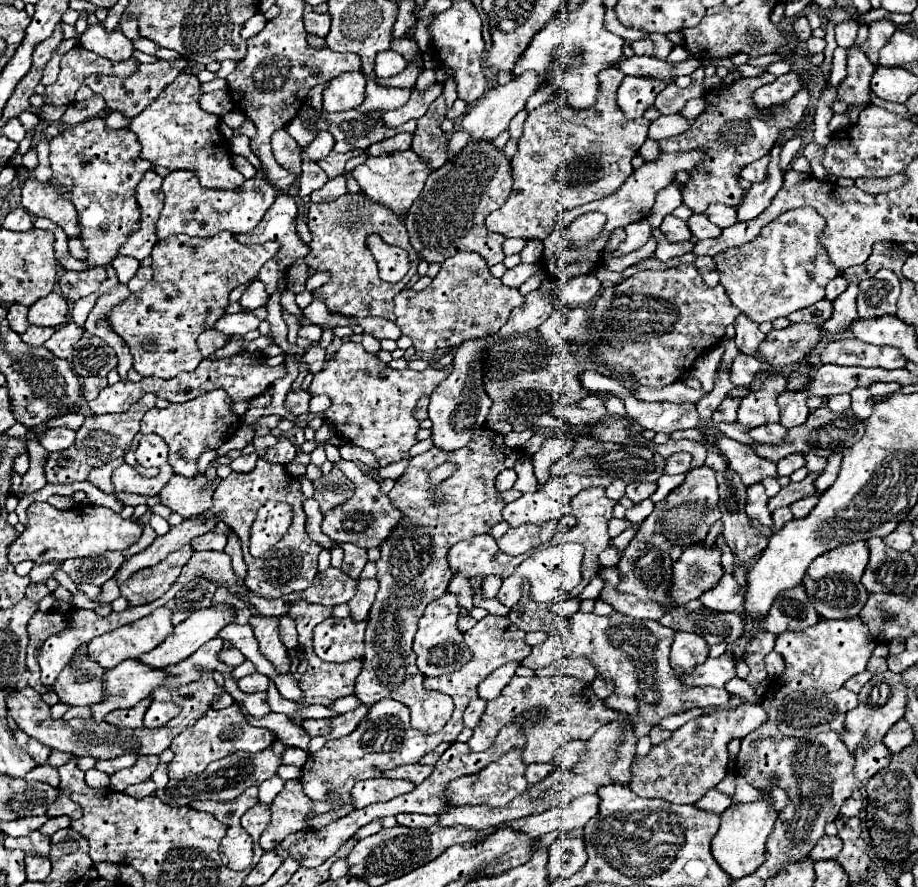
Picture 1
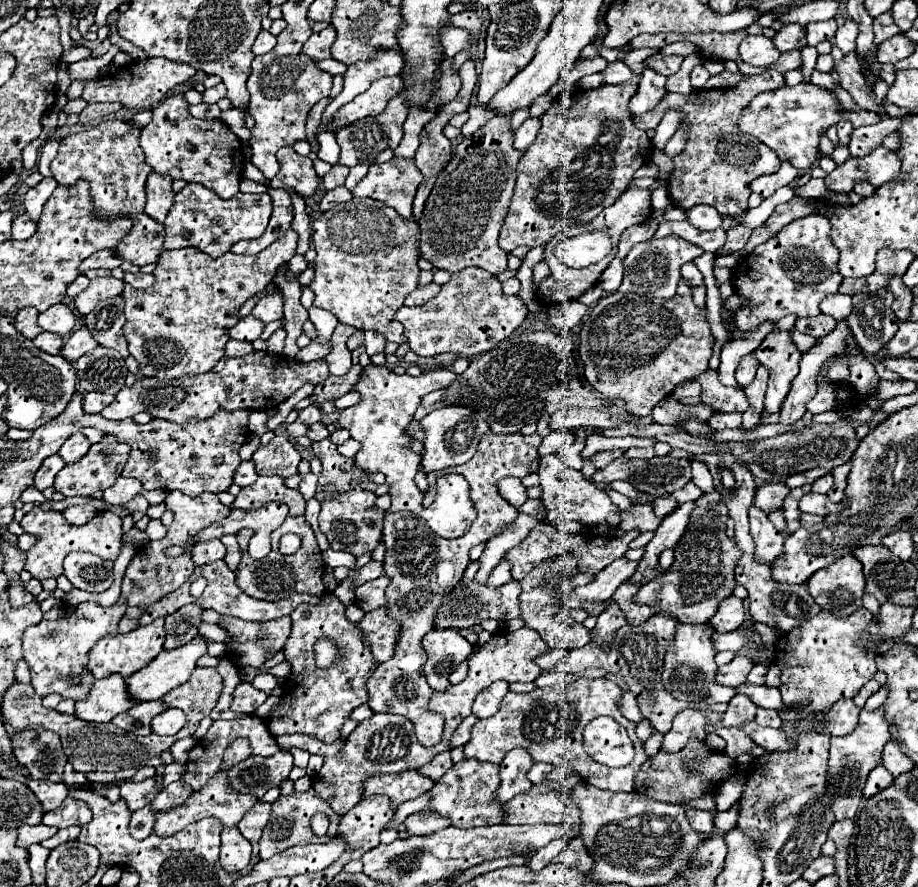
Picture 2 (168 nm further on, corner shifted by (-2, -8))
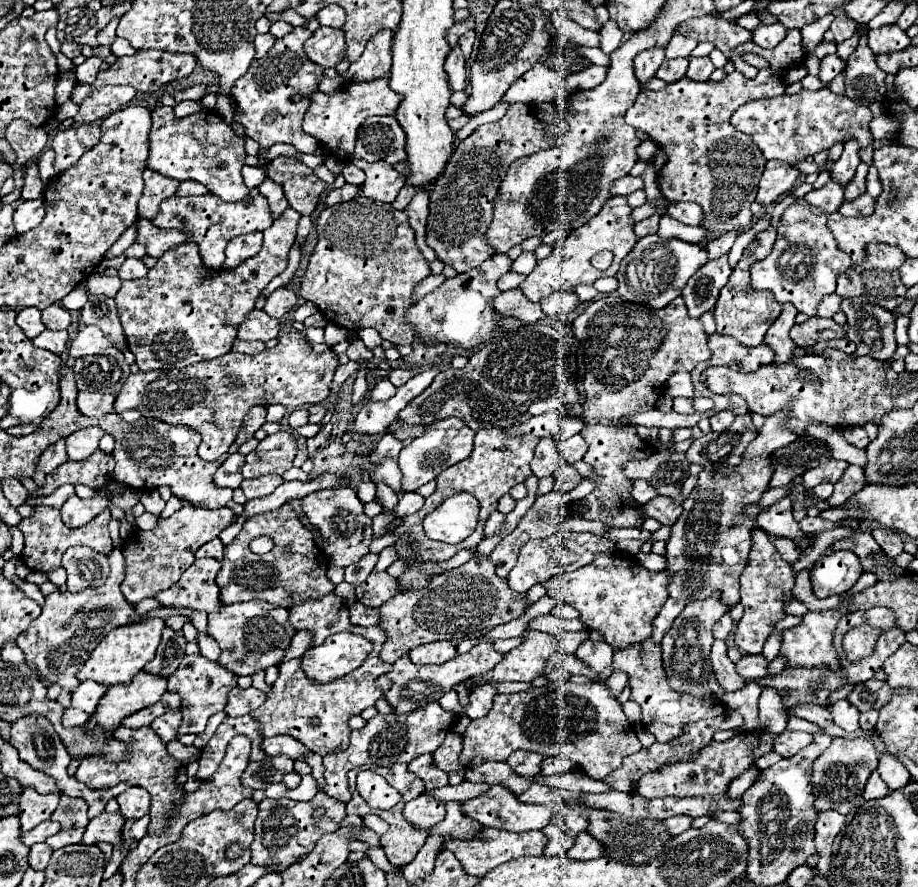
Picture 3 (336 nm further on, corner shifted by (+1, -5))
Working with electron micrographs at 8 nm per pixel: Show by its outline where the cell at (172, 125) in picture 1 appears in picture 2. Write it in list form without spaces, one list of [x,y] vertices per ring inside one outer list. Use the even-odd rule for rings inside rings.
[[[181,93],[167,97],[165,101],[161,101],[153,109],[151,123],[141,129],[141,149],[145,153],[147,165],[151,165],[151,169],[155,173],[169,175],[171,179],[183,179],[187,183],[191,183],[191,181],[201,183],[207,189],[213,189],[223,199],[231,199],[233,195],[239,193],[239,181],[241,181],[241,173],[243,173],[243,145],[241,145],[241,141],[229,131],[229,127],[223,121],[195,119],[189,113],[189,103],[185,101],[185,97]]]

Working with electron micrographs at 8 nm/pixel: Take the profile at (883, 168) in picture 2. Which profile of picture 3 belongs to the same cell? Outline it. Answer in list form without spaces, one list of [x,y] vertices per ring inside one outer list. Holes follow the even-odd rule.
[[[830,180],[824,188],[808,192],[804,196],[804,200],[810,204],[810,210],[816,208],[816,212],[820,212],[820,214],[832,214],[844,202],[844,188]]]

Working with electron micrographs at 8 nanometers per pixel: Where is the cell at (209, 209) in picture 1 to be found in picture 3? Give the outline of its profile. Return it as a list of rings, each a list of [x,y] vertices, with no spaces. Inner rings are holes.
[[[214,194],[204,196],[170,196],[160,204],[160,212],[152,218],[152,224],[158,228],[176,228],[188,232],[192,242],[198,242],[200,256],[208,268],[222,268],[226,244],[240,234],[262,232],[272,224],[272,214],[268,200],[264,196],[246,196],[240,202],[224,202]]]

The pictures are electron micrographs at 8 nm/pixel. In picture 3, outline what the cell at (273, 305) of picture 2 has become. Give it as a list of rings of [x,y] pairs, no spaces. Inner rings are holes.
[[[278,288],[274,290],[268,298],[266,298],[266,306],[264,312],[272,318],[282,318],[286,312],[290,312],[294,306],[298,304],[298,296],[296,292],[292,292],[290,288]]]

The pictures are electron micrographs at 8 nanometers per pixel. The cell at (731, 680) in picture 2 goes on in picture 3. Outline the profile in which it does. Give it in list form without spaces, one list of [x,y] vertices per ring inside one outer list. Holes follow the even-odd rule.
[[[746,654],[746,656],[742,656],[742,660],[736,664],[736,672],[738,672],[744,680],[762,678],[762,676],[768,674],[768,660],[764,658],[764,654]]]

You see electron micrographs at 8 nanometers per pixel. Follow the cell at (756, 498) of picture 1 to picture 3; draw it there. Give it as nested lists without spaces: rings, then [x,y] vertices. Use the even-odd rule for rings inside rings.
[[[754,532],[754,544],[750,552],[750,564],[740,576],[740,590],[742,590],[742,606],[744,616],[736,626],[736,646],[746,654],[760,654],[764,648],[766,638],[772,634],[778,620],[782,620],[786,602],[792,600],[792,588],[794,588],[794,572],[792,566],[786,564],[778,550],[774,548],[770,536],[766,532]]]

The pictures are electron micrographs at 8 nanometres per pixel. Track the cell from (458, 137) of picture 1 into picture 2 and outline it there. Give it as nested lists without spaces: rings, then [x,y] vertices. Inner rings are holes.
[[[471,105],[467,113],[469,113],[469,119],[467,119],[467,123],[461,127],[463,137],[469,137],[469,135],[473,135],[475,131],[479,131],[479,129],[493,117],[493,113],[491,113],[485,105]]]

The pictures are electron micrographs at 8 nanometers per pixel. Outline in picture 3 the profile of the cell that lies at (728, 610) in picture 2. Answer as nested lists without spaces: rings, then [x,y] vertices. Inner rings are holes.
[[[730,614],[722,616],[722,618],[714,624],[714,628],[712,628],[714,638],[722,638],[722,640],[726,640],[726,638],[730,636],[730,632],[732,632],[732,630],[734,630],[734,622],[732,622]]]

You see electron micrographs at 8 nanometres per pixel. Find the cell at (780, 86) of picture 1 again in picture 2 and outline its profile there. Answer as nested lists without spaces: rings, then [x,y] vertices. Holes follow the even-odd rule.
[[[799,83],[795,87],[781,87],[777,91],[765,91],[757,95],[741,113],[739,127],[743,133],[749,133],[763,141],[769,149],[777,153],[781,161],[789,161],[797,169],[811,167],[819,157],[819,135],[827,127],[835,125],[839,119],[849,119],[853,127],[879,123],[881,117],[873,111],[855,107],[853,111],[837,111],[837,101],[831,91],[821,89],[813,83]]]

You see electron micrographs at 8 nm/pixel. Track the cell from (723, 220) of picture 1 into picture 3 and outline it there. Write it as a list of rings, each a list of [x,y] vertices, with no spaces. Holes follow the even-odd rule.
[[[670,202],[668,216],[676,218],[678,222],[684,222],[684,224],[698,226],[702,220],[702,208],[694,202]]]

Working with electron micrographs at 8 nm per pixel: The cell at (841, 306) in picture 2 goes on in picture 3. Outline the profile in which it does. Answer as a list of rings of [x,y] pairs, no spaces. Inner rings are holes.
[[[836,294],[826,296],[826,298],[822,300],[822,304],[818,306],[818,316],[820,316],[820,318],[832,318],[832,316],[840,310],[840,302],[842,302],[842,298],[836,296]]]

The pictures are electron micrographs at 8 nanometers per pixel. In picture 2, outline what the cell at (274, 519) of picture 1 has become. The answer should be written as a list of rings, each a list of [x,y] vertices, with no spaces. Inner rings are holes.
[[[267,503],[257,511],[241,511],[231,509],[229,517],[201,529],[191,541],[211,541],[229,534],[237,534],[243,528],[253,529],[253,537],[249,539],[249,551],[263,551],[263,557],[271,551],[271,531],[277,529],[287,517],[285,503]]]

